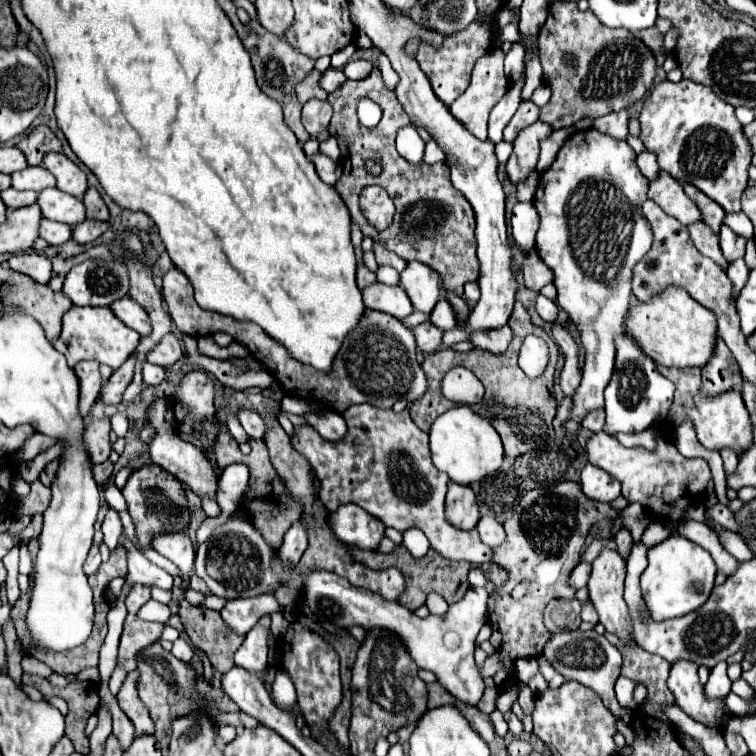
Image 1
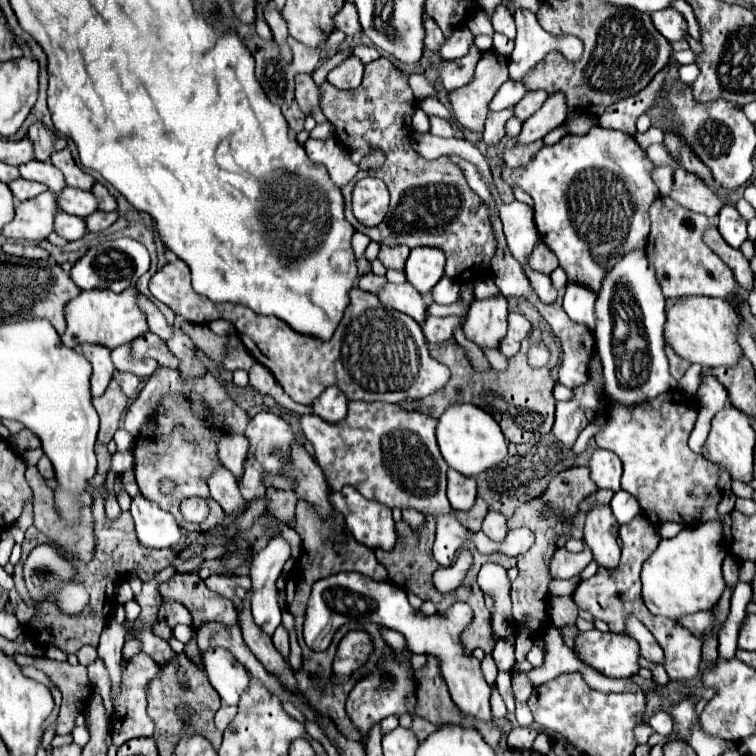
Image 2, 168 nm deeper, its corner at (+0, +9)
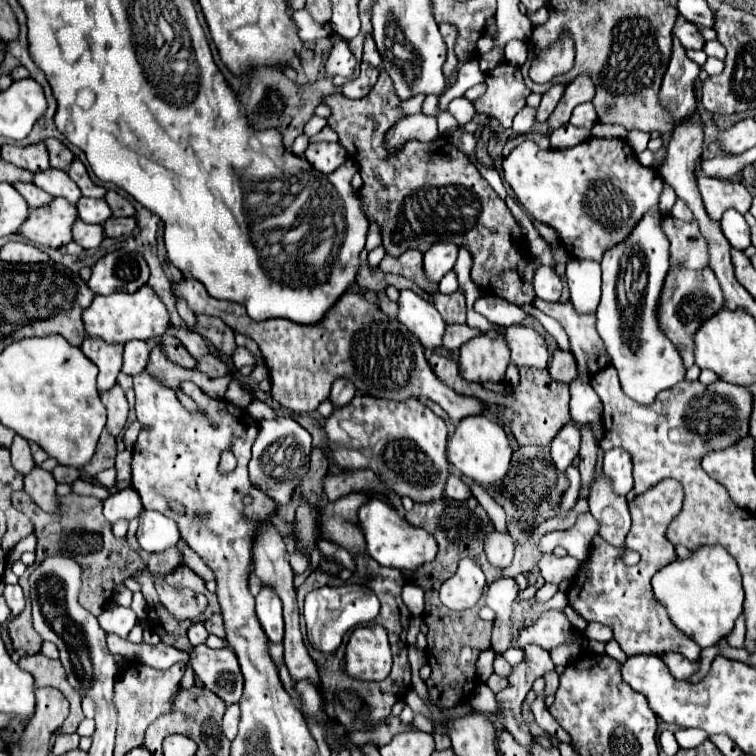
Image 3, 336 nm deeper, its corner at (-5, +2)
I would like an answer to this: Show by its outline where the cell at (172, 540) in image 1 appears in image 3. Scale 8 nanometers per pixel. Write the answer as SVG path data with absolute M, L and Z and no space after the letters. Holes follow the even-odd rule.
M142 511L138 523L136 537L144 551L164 551L180 541L176 523L158 511Z

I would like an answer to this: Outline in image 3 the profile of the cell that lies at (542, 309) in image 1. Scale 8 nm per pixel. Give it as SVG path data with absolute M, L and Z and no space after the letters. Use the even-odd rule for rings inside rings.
M538 267L534 275L534 289L536 289L536 297L554 303L560 299L562 281L552 267Z

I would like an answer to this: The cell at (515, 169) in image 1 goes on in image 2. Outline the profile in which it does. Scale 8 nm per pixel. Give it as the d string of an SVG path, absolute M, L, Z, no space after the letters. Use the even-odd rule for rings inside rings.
M553 94L545 100L545 104L527 120L523 122L521 134L517 136L517 146L527 146L545 138L553 128L561 126L567 120L567 106L563 94Z

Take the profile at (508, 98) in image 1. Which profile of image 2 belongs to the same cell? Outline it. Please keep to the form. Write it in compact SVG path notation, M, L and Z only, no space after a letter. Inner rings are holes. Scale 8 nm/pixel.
M517 10L515 12L515 24L517 24L517 38L515 38L515 50L509 56L509 78L511 80L523 80L549 52L561 52L569 62L579 62L581 54L583 54L583 42L579 42L573 36L555 36L555 34L547 34L539 22L537 16L529 10Z

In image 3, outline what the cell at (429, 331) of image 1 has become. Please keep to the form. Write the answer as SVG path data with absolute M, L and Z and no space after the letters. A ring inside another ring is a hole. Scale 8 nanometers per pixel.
M466 323L464 325L448 325L446 333L444 333L444 347L450 349L450 351L460 349L466 341L470 341L470 339L474 339L478 335L482 335L482 331L472 329Z

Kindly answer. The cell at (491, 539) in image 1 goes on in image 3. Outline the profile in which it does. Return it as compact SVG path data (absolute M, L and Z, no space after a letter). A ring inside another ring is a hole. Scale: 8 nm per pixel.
M494 531L492 535L488 535L486 539L486 555L488 555L488 561L494 565L494 567L508 567L512 563L512 557L514 557L514 541L510 535L504 535L504 533L498 533Z

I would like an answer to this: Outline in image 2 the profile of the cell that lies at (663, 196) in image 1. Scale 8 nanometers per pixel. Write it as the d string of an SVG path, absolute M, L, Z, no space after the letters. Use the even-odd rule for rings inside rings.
M677 168L673 174L673 188L671 188L669 198L675 200L677 204L681 204L683 208L709 216L709 218L717 216L717 212L725 204L717 194L713 194L705 186L705 182L701 182L701 178L697 178L695 174L689 174L681 168Z

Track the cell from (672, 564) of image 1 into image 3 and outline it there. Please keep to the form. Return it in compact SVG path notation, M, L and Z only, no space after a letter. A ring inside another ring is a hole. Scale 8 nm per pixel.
M720 545L700 547L690 559L678 559L652 579L654 595L666 605L672 623L702 649L728 637L742 613L744 591L736 559Z

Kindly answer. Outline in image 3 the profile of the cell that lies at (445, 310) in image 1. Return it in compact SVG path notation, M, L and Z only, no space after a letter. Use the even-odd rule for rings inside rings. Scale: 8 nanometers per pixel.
M448 271L442 281L440 281L440 293L454 293L458 289L458 279L456 279L456 273L454 271Z

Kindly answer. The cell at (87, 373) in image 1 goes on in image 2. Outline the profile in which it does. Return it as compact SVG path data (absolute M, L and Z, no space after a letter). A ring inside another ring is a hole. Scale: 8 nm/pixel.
M79 344L79 346L75 346L75 350L91 362L91 366L93 366L91 396L99 398L99 394L105 392L105 388L111 380L111 374L115 370L113 364L111 364L111 358L109 358L111 350L105 348L105 346L91 346L91 344Z

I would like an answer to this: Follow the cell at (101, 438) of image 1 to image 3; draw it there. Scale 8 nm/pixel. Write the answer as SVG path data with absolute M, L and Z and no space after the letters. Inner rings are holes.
M116 383L112 389L108 389L108 393L100 393L104 407L108 409L108 431L118 437L120 431L126 425L128 419L128 401L126 401L126 393L124 389Z

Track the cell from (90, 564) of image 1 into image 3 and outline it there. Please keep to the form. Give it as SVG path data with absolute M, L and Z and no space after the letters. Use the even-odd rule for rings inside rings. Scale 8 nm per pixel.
M34 467L24 477L24 489L36 501L36 505L42 507L46 513L58 513L56 481L50 471L44 471L42 467Z

